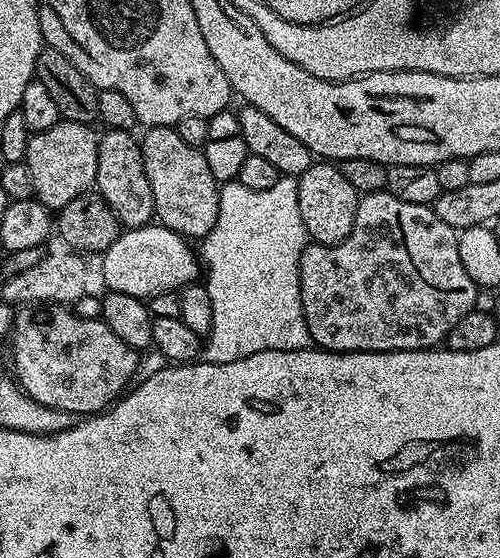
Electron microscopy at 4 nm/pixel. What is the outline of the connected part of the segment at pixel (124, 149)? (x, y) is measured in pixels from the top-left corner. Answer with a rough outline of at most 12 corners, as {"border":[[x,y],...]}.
{"border":[[98,140],[97,194],[123,228],[155,218],[142,144]]}

